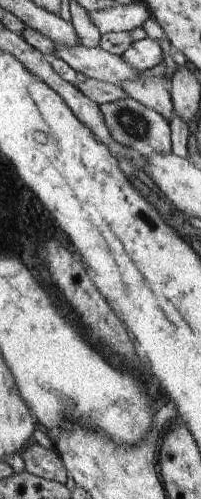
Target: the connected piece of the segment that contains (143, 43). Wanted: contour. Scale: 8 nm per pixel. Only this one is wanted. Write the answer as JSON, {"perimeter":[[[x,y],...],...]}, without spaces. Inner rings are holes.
{"perimeter":[[[148,37],[133,41],[120,56],[123,61],[127,62],[127,65],[138,72],[145,72],[163,61],[163,52],[159,46],[159,41]]]}

